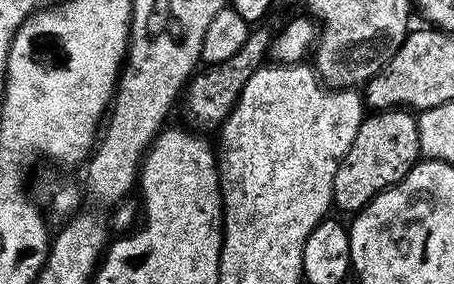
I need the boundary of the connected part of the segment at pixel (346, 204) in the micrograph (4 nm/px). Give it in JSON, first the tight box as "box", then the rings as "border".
{"box":[333,108,423,214],"border":[[[386,108],[366,115],[359,126],[359,134],[355,134],[355,142],[351,142],[351,150],[343,154],[343,162],[339,162],[339,170],[335,170],[333,208],[336,211],[349,212],[348,214],[361,212],[380,192],[395,186],[418,164],[423,155],[420,150],[417,119],[412,111],[403,108]]]}

